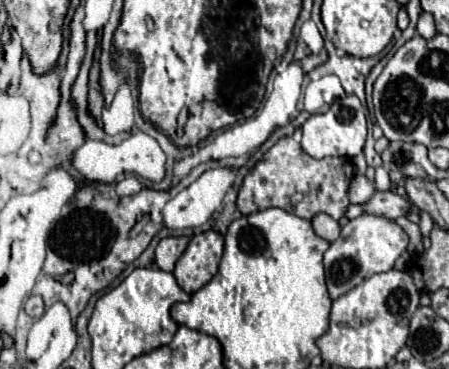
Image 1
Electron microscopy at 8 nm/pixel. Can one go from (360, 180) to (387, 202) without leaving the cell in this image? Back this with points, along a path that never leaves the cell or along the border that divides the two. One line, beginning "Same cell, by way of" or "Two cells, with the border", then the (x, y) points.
Two cells, with the border (350, 204), (362, 206), (366, 205), (375, 196), (375, 193), (378, 192)

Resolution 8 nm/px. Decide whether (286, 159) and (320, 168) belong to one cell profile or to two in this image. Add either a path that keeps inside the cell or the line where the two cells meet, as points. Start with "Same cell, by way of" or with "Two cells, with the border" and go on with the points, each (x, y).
Same cell, by way of (298, 174)

